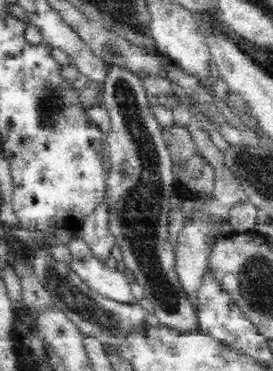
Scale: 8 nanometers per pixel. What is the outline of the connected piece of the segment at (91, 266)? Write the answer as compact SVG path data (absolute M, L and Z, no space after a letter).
M93 255L86 261L71 259L70 268L74 270L93 289L101 295L113 299L119 303L127 303L132 306L139 303L139 299L131 291L131 282L125 273L118 269L111 269L103 263L102 259Z

